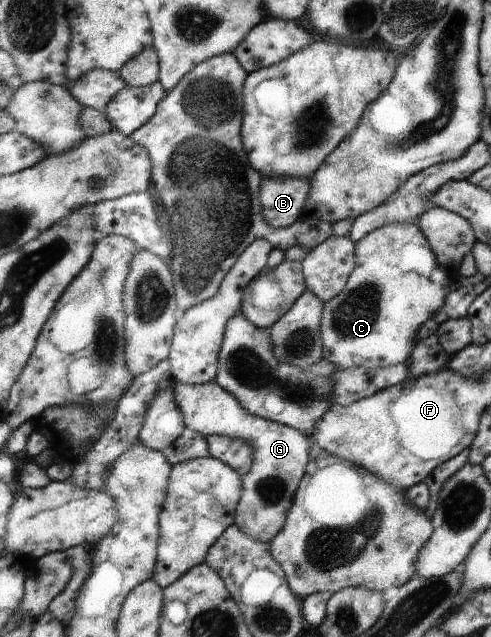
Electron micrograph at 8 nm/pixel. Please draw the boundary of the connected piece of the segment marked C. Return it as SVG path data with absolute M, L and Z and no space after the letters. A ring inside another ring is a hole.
M415 223L378 227L355 242L356 268L338 296L323 303L324 358L338 369L376 368L407 364L418 346L420 329L446 304L450 277L435 260L426 237Z

